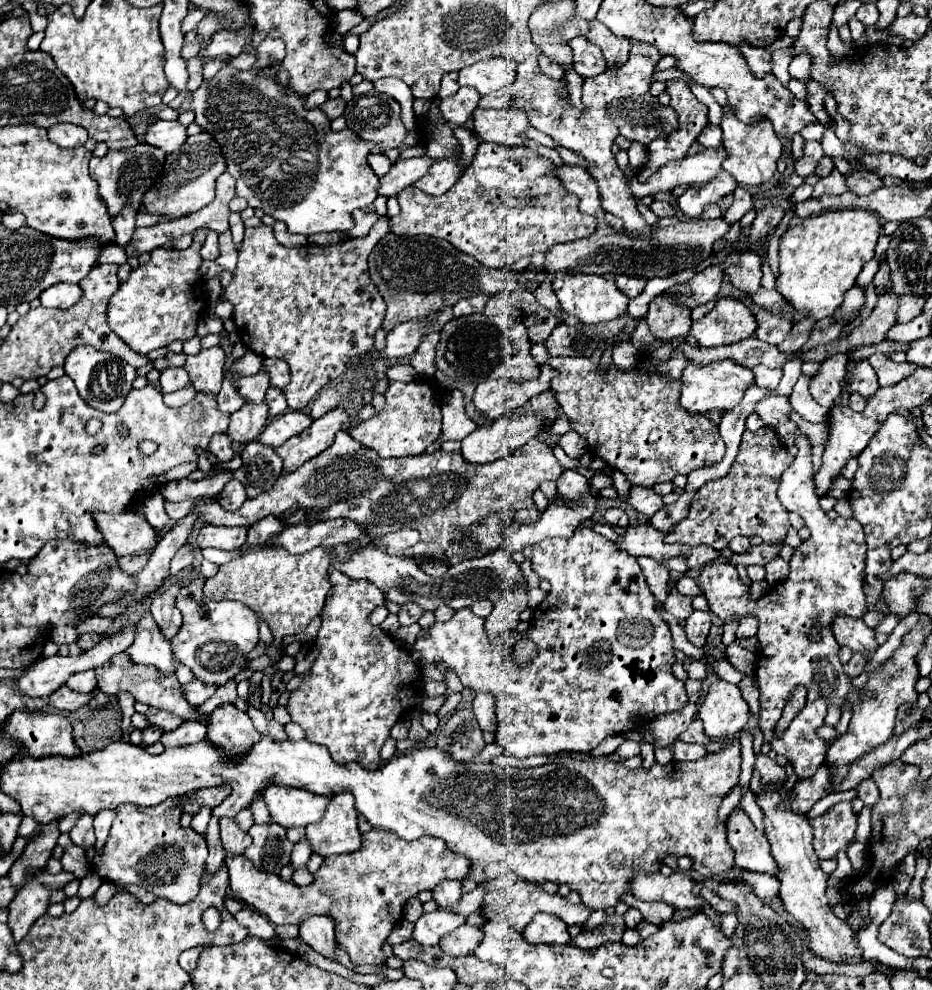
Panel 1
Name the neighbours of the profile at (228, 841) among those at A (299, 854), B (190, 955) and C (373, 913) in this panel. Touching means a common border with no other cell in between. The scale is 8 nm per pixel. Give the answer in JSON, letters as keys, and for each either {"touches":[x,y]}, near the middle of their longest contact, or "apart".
{"A":"apart","B":"apart","C":{"touches":[234,856]}}

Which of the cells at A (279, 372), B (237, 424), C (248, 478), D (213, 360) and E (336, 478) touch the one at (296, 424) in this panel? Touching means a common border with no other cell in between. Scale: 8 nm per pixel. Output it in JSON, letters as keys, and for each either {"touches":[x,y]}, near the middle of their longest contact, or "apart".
{"A":"apart","B":{"touches":[263,430]},"C":{"touches":[265,444]},"D":"apart","E":"apart"}

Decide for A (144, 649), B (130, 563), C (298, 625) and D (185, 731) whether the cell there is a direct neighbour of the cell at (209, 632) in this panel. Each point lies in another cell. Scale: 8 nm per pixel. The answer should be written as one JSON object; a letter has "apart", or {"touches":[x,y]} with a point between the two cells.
{"A":{"touches":[171,652]},"B":"apart","C":{"touches":[229,600]},"D":"apart"}

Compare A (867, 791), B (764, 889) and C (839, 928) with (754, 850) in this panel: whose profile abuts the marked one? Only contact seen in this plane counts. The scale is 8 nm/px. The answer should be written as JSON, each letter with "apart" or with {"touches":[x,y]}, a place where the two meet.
{"A":"apart","B":{"touches":[757,872]},"C":{"touches":[771,852]}}

